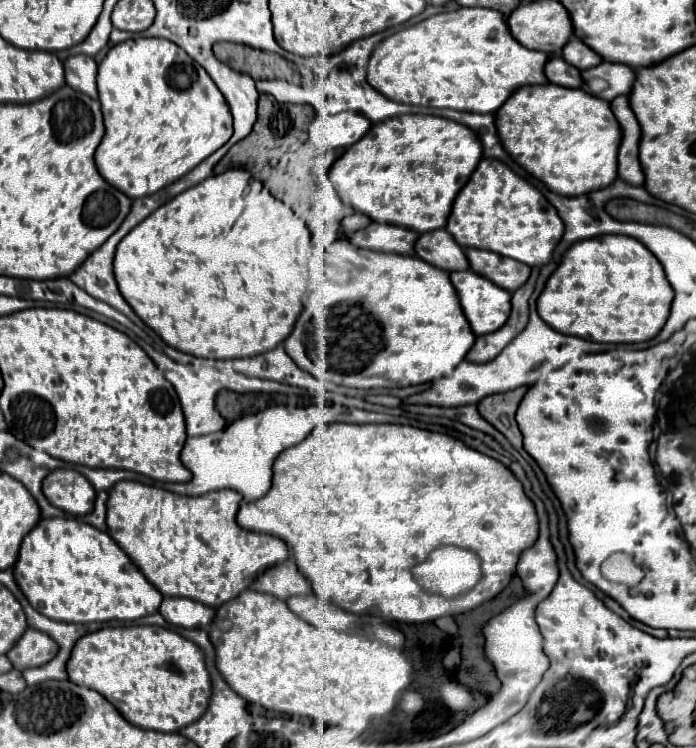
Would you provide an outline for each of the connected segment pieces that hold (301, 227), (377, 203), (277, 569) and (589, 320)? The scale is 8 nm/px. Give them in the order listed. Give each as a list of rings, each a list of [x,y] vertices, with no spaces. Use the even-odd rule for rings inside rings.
[[[227,170],[219,176],[211,176],[205,182],[193,186],[191,190],[185,190],[183,194],[175,196],[167,204],[159,206],[151,216],[147,216],[135,230],[131,230],[117,246],[115,262],[113,262],[113,274],[117,280],[117,286],[121,294],[129,300],[131,308],[137,312],[137,316],[151,326],[163,340],[165,344],[187,352],[191,356],[199,358],[245,358],[251,354],[263,354],[263,350],[271,350],[279,344],[285,342],[285,338],[291,334],[301,310],[303,310],[303,296],[307,292],[309,284],[309,258],[313,254],[313,244],[311,244],[311,230],[307,228],[305,220],[295,216],[295,212],[277,200],[261,182],[253,180],[249,172],[245,170]]]
[[[405,114],[373,124],[371,130],[333,164],[329,176],[343,204],[353,206],[375,222],[407,226],[409,230],[423,234],[427,230],[445,228],[453,202],[469,182],[481,156],[483,146],[471,128],[439,116]]]
[[[289,558],[287,562],[281,562],[269,570],[265,570],[253,584],[253,590],[257,592],[267,592],[273,594],[277,598],[291,598],[291,596],[299,596],[299,594],[309,594],[311,590],[311,582],[299,574],[299,568],[295,564],[293,558]]]
[[[603,234],[575,242],[537,298],[539,316],[555,330],[591,342],[633,344],[655,338],[665,326],[673,290],[661,262],[635,238]]]

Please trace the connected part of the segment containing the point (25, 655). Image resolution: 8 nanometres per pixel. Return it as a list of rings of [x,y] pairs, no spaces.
[[[29,628],[27,634],[19,640],[19,646],[15,646],[15,650],[7,654],[7,658],[17,670],[27,670],[47,664],[57,656],[57,652],[59,652],[59,644],[51,636],[35,628]]]

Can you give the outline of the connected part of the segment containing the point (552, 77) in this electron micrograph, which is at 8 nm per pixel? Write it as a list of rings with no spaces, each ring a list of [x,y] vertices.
[[[563,58],[549,60],[545,66],[545,74],[547,74],[549,82],[565,86],[565,88],[581,88],[583,86],[581,70],[577,70],[575,66],[569,66],[567,62],[563,62]]]

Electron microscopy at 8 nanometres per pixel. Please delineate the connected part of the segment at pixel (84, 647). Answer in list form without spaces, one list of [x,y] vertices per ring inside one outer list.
[[[117,626],[85,634],[71,652],[67,672],[71,682],[95,688],[143,730],[179,732],[205,714],[213,694],[203,650],[161,626]]]

